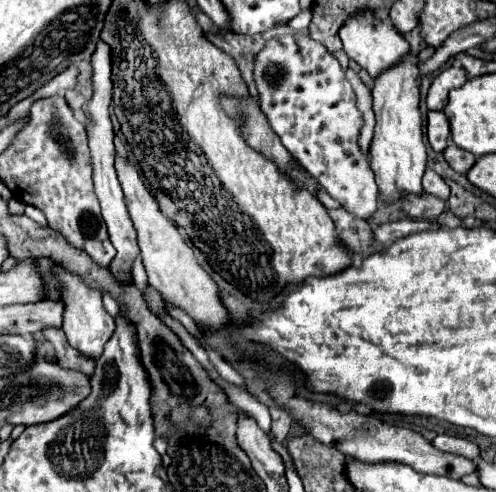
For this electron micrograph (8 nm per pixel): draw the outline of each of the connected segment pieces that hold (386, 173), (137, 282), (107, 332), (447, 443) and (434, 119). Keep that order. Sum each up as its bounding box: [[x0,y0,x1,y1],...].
[[370,54,426,202],[134,256,150,294],[52,264,116,358],[432,436,480,460],[428,112,450,152]]

